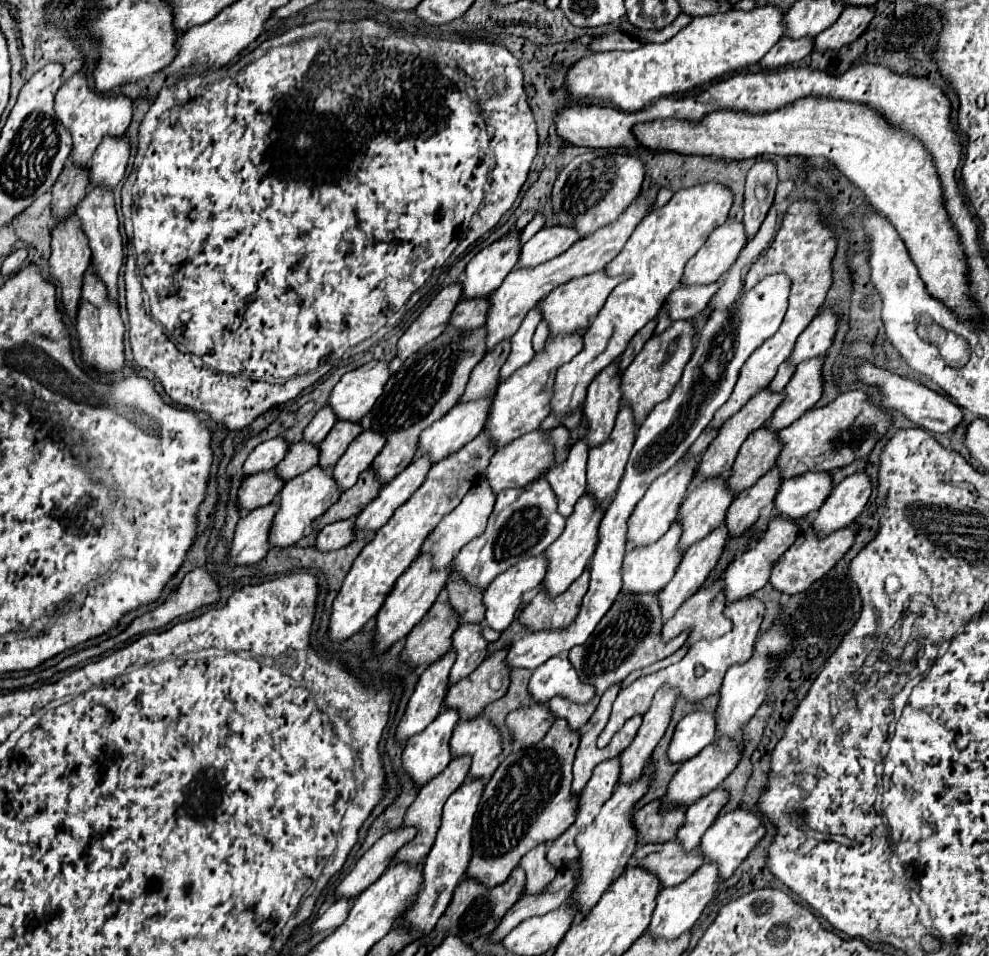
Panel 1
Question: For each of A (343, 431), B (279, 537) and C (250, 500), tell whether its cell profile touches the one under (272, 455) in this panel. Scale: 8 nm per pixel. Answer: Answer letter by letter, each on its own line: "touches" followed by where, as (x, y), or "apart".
A: apart
B: apart
C: touches (260, 471)

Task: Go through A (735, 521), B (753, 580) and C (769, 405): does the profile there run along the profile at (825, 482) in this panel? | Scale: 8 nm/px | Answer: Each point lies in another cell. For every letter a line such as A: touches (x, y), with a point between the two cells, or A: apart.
A: touches (778, 490)
B: touches (785, 517)
C: apart

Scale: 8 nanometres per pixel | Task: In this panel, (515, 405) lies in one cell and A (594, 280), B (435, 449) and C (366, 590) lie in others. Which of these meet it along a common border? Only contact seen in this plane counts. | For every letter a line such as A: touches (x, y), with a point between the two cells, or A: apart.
A: touches (565, 335)
B: touches (488, 412)
C: touches (490, 439)

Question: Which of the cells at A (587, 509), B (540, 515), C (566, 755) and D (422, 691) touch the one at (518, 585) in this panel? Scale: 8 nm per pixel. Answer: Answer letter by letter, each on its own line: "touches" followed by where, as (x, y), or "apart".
A: touches (546, 568)
B: touches (512, 565)
C: apart
D: apart

